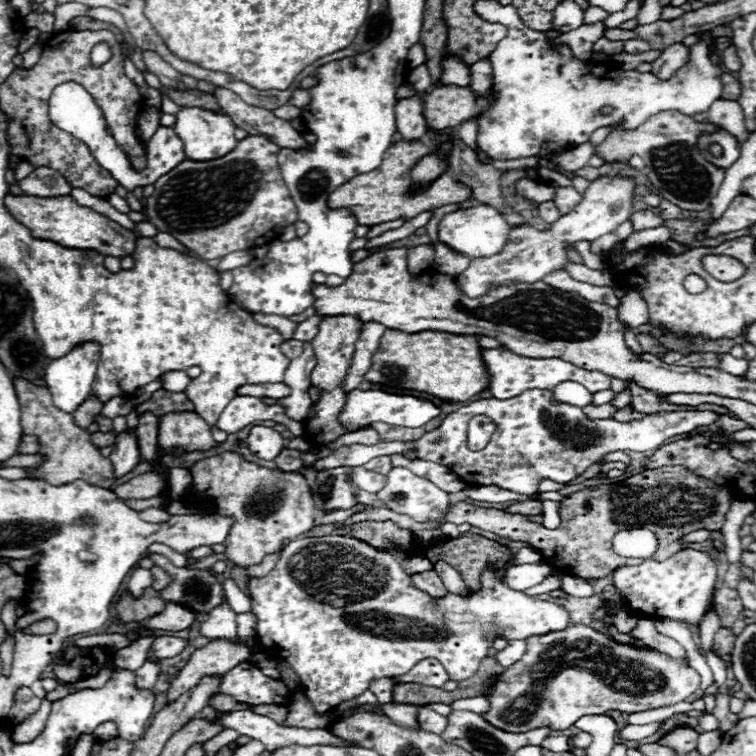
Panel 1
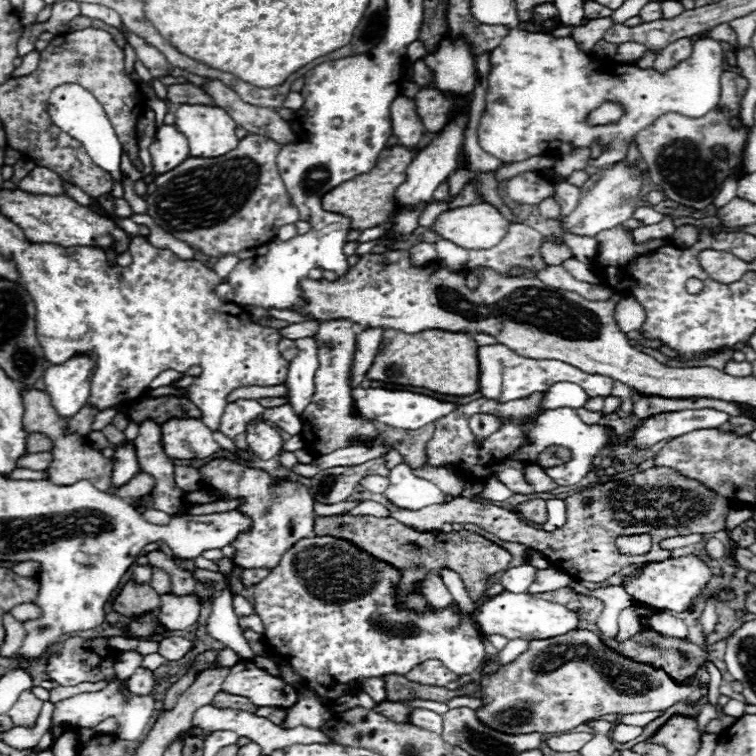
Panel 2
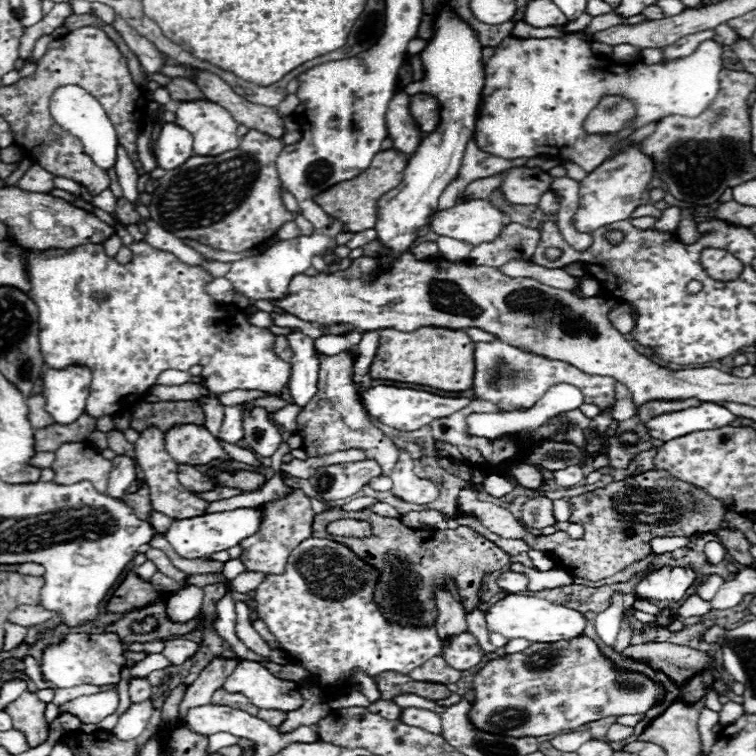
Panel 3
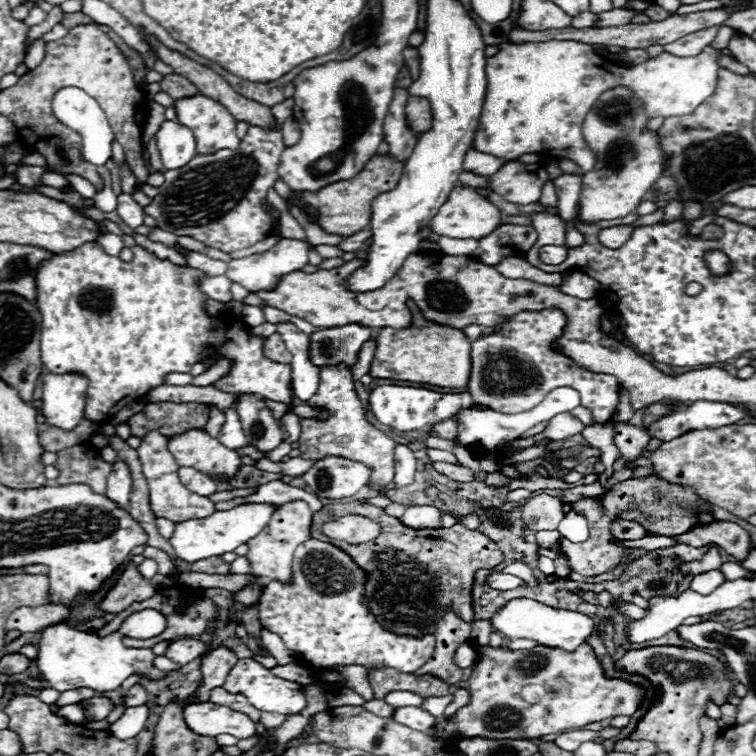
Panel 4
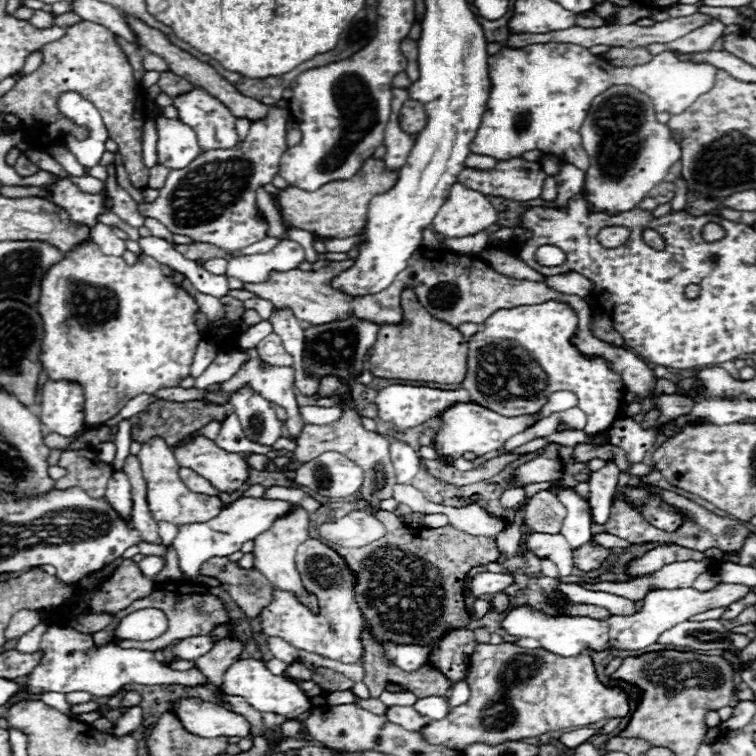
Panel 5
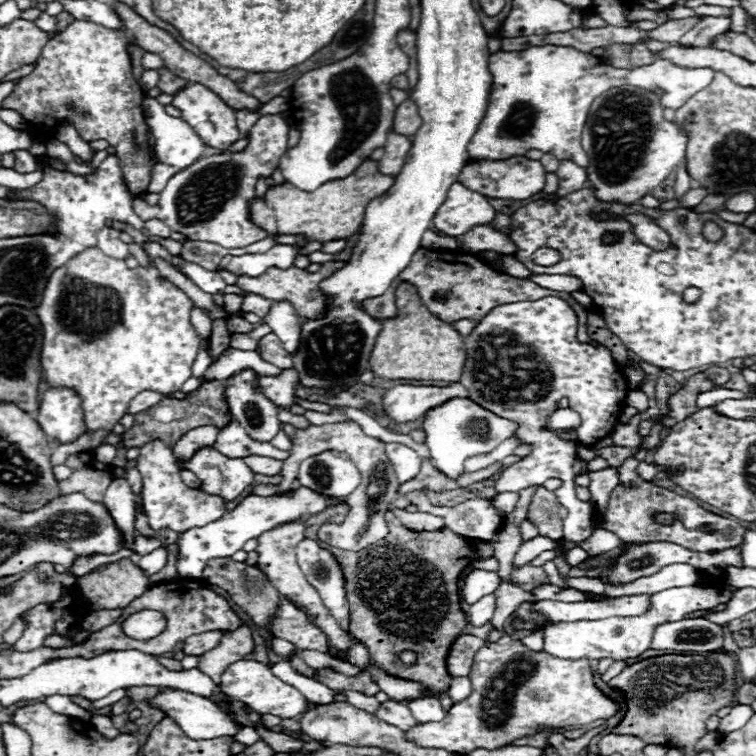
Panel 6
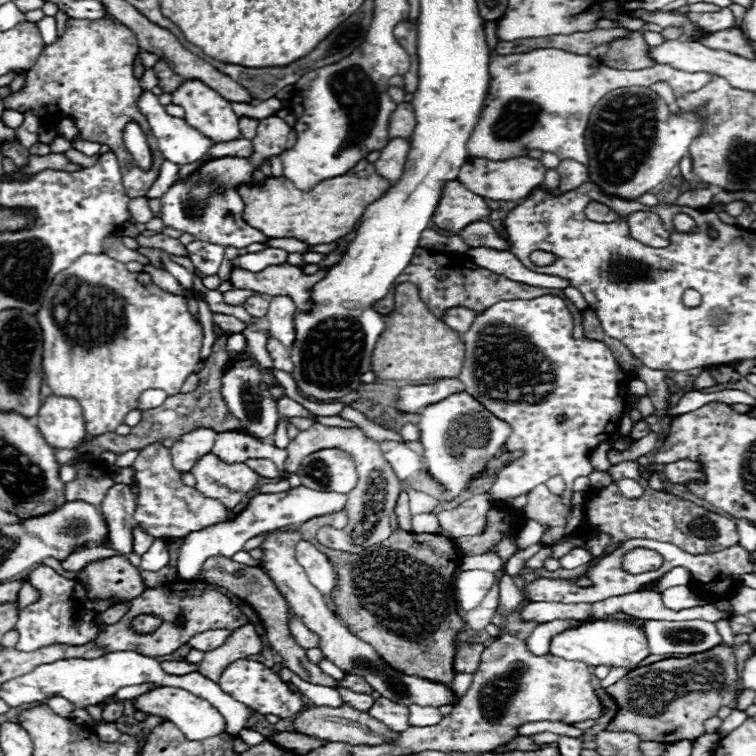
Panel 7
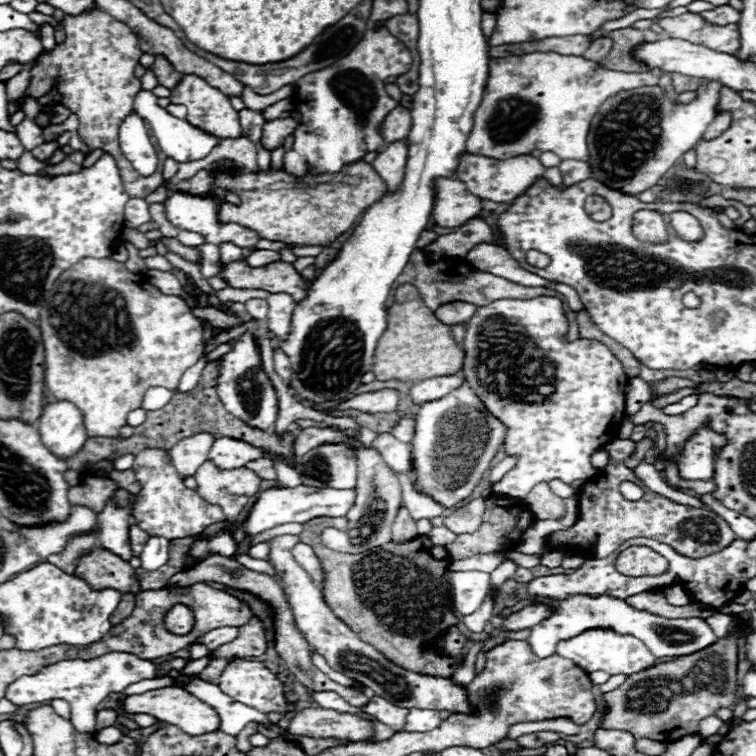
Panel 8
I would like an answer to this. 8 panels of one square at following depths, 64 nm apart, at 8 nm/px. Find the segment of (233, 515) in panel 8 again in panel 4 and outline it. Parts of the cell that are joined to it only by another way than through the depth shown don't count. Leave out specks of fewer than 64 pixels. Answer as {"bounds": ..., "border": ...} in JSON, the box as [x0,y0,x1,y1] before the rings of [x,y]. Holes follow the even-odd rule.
{"bounds":[168,430,242,478],"border":[[[186,430],[168,440],[178,466],[190,466],[212,478],[230,478],[242,466],[242,458],[222,446],[206,430]]]}

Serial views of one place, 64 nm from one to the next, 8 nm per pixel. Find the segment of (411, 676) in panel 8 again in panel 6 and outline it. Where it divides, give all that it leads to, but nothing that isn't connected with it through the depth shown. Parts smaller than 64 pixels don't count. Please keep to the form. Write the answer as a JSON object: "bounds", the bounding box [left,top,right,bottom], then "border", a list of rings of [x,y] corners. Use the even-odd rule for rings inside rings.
{"bounds":[256,522,422,700],"border":[[[286,522],[286,524],[280,524],[272,530],[268,530],[268,534],[260,534],[258,538],[258,546],[256,546],[256,552],[258,552],[258,562],[256,566],[266,574],[266,578],[272,582],[272,586],[282,594],[282,596],[288,596],[292,598],[292,602],[296,602],[296,606],[300,606],[300,610],[304,610],[308,614],[308,618],[312,618],[312,622],[316,622],[316,626],[320,626],[320,630],[324,630],[324,634],[328,636],[328,642],[330,646],[334,648],[350,648],[350,656],[348,656],[348,662],[358,666],[360,670],[366,670],[370,664],[368,664],[368,650],[364,644],[356,642],[352,636],[346,636],[336,620],[332,620],[332,616],[328,614],[328,610],[324,608],[320,596],[316,594],[316,590],[312,586],[308,586],[308,580],[304,578],[302,570],[298,568],[296,564],[296,546],[298,542],[302,542],[306,536],[304,536],[304,522]],[[372,668],[370,674],[374,676],[374,680],[380,686],[380,690],[386,692],[394,700],[416,700],[416,698],[422,698],[422,686],[420,684],[414,684],[414,682],[408,682],[408,680],[402,680],[402,678],[392,678],[392,676],[384,674],[378,668]]]}

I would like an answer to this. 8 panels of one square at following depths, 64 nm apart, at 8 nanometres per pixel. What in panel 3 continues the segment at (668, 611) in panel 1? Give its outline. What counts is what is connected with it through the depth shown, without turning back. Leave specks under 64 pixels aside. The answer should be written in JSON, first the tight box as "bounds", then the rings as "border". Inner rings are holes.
{"bounds":[636,566,698,604],"border":[[[662,566],[636,584],[636,596],[650,602],[680,604],[696,582],[698,574],[692,566]]]}

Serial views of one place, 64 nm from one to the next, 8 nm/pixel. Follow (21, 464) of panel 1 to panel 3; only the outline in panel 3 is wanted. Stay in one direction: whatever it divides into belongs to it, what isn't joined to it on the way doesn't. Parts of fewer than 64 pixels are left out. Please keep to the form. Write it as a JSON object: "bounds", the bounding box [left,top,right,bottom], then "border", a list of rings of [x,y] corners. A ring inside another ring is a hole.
{"bounds":[30,452,54,470],"border":[[[36,452],[34,458],[30,460],[30,464],[36,466],[36,468],[40,468],[40,470],[50,468],[52,462],[54,462],[54,452]]]}

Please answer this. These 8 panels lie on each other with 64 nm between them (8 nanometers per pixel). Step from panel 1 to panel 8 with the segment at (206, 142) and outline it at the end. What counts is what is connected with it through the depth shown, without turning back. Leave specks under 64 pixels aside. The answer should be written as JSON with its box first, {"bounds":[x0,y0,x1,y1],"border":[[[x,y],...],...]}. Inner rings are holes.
{"bounds":[170,76,242,140],"border":[[[184,76],[182,82],[172,90],[170,100],[172,100],[172,104],[184,104],[184,106],[188,108],[186,120],[188,120],[192,126],[196,126],[196,128],[200,128],[200,130],[204,130],[204,132],[220,138],[220,140],[242,136],[240,118],[238,118],[238,112],[230,106],[230,98],[224,96],[224,94],[220,94],[220,90],[208,86],[202,78]]]}

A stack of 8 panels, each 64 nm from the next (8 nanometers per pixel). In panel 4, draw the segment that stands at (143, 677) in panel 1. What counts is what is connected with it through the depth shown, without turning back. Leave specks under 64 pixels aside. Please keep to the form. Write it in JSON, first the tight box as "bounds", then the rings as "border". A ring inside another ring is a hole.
{"bounds":[124,684,148,706],"border":[[[136,684],[136,686],[132,686],[128,692],[126,692],[126,698],[124,698],[124,702],[126,702],[126,706],[136,706],[136,704],[146,704],[146,700],[148,700],[148,692],[140,686],[140,684]]]}

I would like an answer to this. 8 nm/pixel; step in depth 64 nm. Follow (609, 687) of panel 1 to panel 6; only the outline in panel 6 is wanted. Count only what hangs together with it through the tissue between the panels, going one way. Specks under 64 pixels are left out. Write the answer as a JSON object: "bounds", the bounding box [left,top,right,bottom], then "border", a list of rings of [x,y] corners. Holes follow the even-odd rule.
{"bounds":[408,634,620,754],"border":[[[502,634],[498,642],[488,642],[476,652],[468,678],[472,694],[464,702],[454,704],[444,720],[408,730],[412,740],[422,746],[468,754],[474,748],[494,750],[518,738],[534,736],[540,726],[586,726],[610,718],[620,710],[618,702],[602,694],[594,684],[588,658],[564,660],[548,652],[534,652],[508,634]]]}

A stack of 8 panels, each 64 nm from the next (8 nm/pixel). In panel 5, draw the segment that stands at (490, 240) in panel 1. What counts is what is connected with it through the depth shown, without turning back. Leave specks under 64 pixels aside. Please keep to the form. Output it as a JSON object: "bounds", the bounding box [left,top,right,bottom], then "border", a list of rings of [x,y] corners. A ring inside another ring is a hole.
{"bounds":[432,182,498,238],"border":[[[456,182],[448,202],[440,206],[436,218],[432,220],[432,228],[446,238],[462,238],[488,230],[496,222],[498,210],[490,204],[490,200],[484,194],[468,190]]]}

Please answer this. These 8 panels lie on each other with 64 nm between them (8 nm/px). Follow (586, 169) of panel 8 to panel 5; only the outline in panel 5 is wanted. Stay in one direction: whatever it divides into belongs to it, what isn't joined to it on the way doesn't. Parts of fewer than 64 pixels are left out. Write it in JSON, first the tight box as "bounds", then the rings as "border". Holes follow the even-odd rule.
{"bounds":[556,164,584,208],"border":[[[562,164],[562,170],[556,176],[556,184],[558,184],[556,204],[560,208],[568,206],[570,198],[584,190],[584,172],[572,164]]]}

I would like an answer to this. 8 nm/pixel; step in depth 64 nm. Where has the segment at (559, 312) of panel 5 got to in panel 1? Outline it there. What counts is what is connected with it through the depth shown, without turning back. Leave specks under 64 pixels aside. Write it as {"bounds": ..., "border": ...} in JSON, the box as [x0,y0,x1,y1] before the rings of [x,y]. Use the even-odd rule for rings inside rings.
{"bounds":[482,348,610,398],"border":[[[494,348],[494,350],[482,350],[482,358],[484,364],[490,372],[490,392],[496,398],[514,398],[518,394],[522,394],[524,390],[530,388],[544,388],[544,390],[552,390],[552,386],[564,382],[564,380],[574,380],[580,382],[582,386],[588,386],[588,390],[600,392],[600,390],[608,390],[610,388],[610,376],[596,372],[596,370],[584,370],[578,368],[570,362],[564,360],[556,360],[556,358],[526,358],[520,354],[514,354],[506,348]]]}

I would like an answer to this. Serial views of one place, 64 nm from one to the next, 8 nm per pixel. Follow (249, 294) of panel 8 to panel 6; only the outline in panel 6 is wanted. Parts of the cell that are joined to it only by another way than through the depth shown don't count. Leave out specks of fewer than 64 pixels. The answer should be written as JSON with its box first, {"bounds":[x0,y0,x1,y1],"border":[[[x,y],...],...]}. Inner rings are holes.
{"bounds":[226,294,242,316],"border":[[[226,294],[226,312],[228,316],[238,316],[242,312],[242,296],[236,296],[236,294]]]}

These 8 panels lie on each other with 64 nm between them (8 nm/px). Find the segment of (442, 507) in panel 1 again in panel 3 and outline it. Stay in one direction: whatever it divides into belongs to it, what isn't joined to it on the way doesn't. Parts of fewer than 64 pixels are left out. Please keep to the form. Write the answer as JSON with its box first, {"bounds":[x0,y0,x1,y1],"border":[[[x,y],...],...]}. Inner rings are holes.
{"bounds":[390,450,440,505],"border":[[[400,450],[400,460],[396,462],[396,466],[390,474],[392,494],[400,500],[419,505],[436,500],[440,493],[437,486],[430,484],[428,480],[420,480],[418,476],[414,476],[412,468],[414,468],[412,458]]]}

